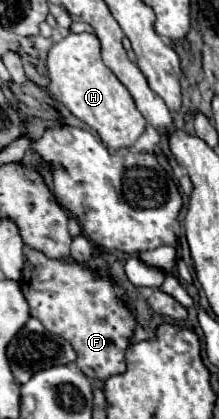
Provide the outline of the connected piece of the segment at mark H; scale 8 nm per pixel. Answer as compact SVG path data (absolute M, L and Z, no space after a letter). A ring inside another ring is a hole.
M68 34L48 52L48 72L62 94L62 104L82 122L98 132L110 150L130 148L146 130L130 92L100 58L100 40L94 34Z

